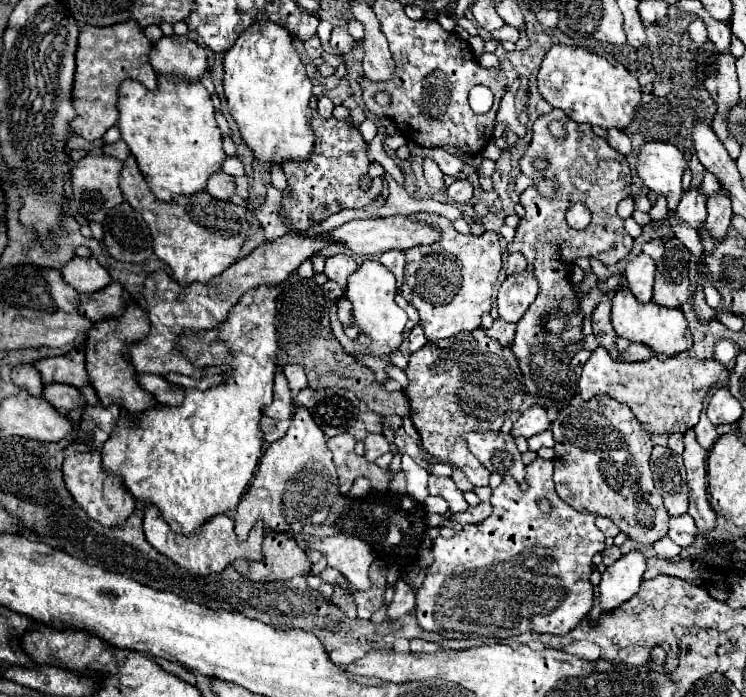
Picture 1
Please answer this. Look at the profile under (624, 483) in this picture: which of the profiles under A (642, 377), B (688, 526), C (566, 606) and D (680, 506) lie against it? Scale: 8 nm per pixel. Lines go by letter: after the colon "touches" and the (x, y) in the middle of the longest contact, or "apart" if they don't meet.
A: touches (626, 408)
B: touches (668, 525)
C: touches (563, 500)
D: touches (654, 484)

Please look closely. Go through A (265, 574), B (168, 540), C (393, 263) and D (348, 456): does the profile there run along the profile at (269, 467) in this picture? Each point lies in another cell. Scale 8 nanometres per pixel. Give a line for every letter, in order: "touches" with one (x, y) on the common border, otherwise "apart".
A: touches (281, 532)
B: touches (249, 530)
C: apart
D: touches (336, 473)

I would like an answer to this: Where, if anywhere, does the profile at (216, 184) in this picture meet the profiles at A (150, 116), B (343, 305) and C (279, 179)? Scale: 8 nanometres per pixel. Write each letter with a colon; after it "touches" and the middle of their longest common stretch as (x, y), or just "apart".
A: touches (209, 177)
B: apart
C: apart

